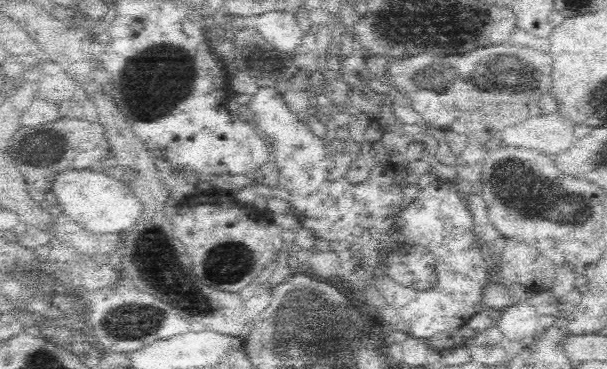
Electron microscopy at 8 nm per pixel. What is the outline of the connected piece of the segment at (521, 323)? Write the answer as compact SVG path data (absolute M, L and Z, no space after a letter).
M517 302L502 310L501 316L494 320L494 323L507 339L521 340L525 336L535 336L537 328L543 325L544 320L537 316L533 304Z

